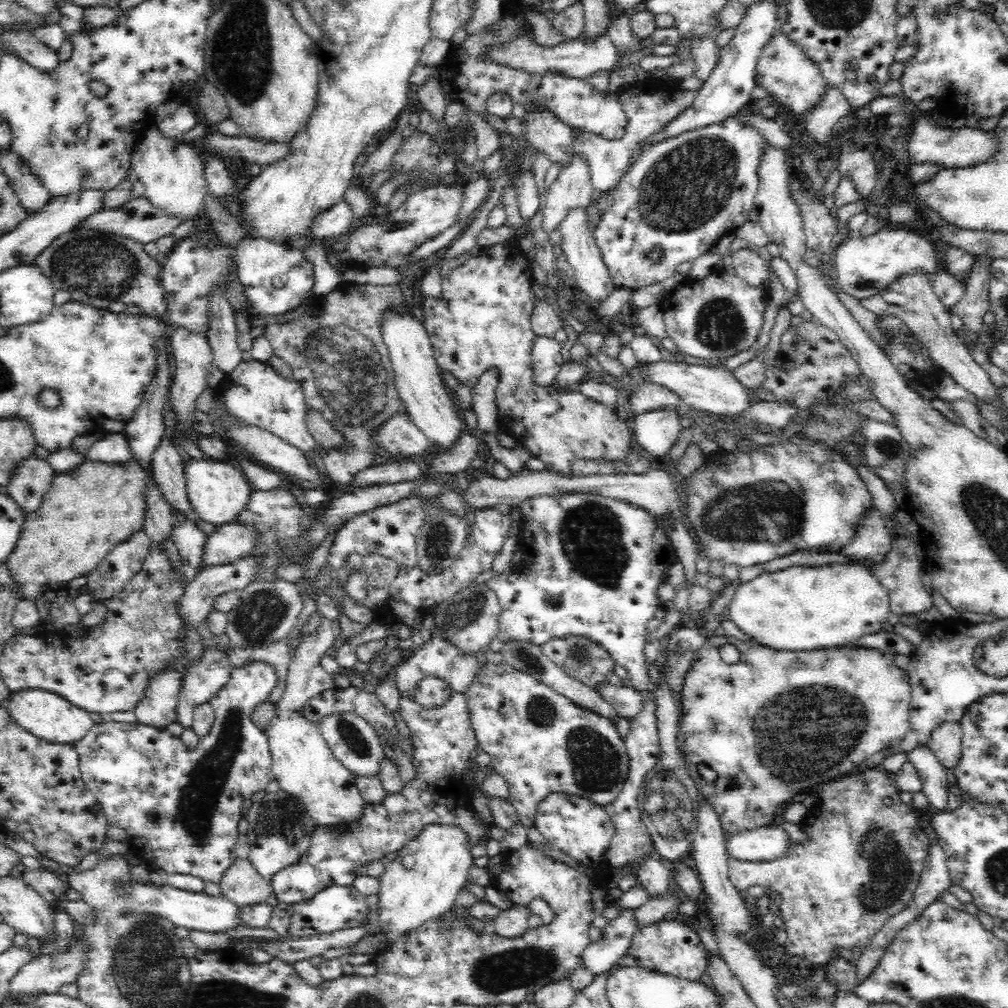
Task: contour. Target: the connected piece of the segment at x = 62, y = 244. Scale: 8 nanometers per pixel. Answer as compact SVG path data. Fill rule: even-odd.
M88 224L80 225L64 234L61 234L43 250L32 262L50 282L56 285L57 290L70 292L71 300L80 304L87 304L99 309L106 309L110 302L122 302L138 306L139 314L148 318L164 318L166 301L162 287L158 282L159 263L147 256L143 249L144 244L132 240L117 232L105 232L101 229L89 228Z

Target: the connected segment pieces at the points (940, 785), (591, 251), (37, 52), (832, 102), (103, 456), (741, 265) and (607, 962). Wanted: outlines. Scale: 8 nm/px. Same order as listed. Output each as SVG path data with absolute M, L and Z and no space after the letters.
M918 748L907 754L908 760L916 767L918 774L920 775L920 780L922 783L922 792L928 799L929 811L933 812L944 812L948 804L948 788L951 784L946 781L946 769L938 763L938 759L932 756L929 749Z
M584 209L570 211L569 216L564 219L558 230L557 248L560 253L566 255L568 263L575 271L574 285L580 288L580 292L586 296L589 304L596 304L608 298L614 290L618 289L618 286L614 284L613 276L610 274L608 265L604 263L603 254L596 246L593 234L584 229L586 226L584 220L586 220Z
M6 31L1 35L9 38L10 45L14 46L14 49L18 49L18 53L22 54L22 59L38 69L40 73L48 76L56 74L56 68L61 63L58 54L38 43L38 40L33 38L32 32Z
M828 89L825 103L817 108L818 112L806 117L806 129L814 138L830 137L833 127L838 125L844 116L852 115L855 109L838 89Z
M121 432L99 438L86 448L84 453L86 460L94 464L108 464L122 468L132 461L130 447Z
M740 249L731 255L736 276L759 291L768 293L770 272L768 264L760 255L748 249Z
M624 910L602 930L602 939L584 950L581 963L593 979L603 977L615 968L633 940L634 919L631 910Z

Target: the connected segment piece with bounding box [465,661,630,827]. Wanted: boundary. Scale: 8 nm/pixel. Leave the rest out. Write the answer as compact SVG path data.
M478 664L476 676L465 692L468 720L477 741L477 749L491 758L491 766L506 781L507 799L516 809L524 827L534 824L538 800L552 793L568 793L591 803L608 806L624 788L629 775L630 757L626 740L618 733L612 719L572 701L544 686L533 676L518 672L509 664Z

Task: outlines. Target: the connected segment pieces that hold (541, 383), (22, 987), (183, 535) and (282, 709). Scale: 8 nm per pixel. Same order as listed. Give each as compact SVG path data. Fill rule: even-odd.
M537 338L530 356L530 384L534 387L550 387L559 368L565 363L560 353L561 344L554 339Z
M79 941L64 956L42 956L22 966L8 982L7 993L12 997L36 996L38 994L55 994L61 986L75 983L79 970L83 968L83 947Z
M196 522L176 528L173 541L179 550L182 562L192 566L192 570L196 570L196 575L209 567L205 561L207 559L205 558L205 548L208 536L198 529Z
M323 620L320 623L316 634L309 637L304 636L298 650L290 659L283 695L281 699L274 704L274 719L278 719L278 722L281 722L282 719L287 721L292 715L302 715L304 705L308 700L318 696L318 694L325 690L333 689L335 687L330 672L324 670L324 667L318 662L318 658L322 658L322 655L332 647L337 634L340 632L339 622Z

